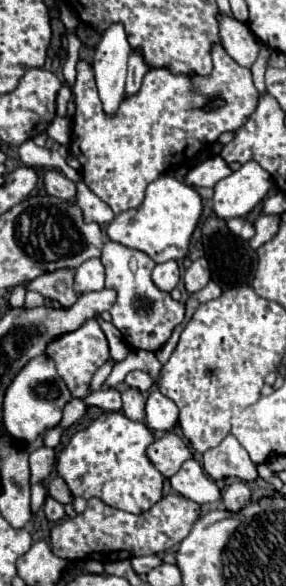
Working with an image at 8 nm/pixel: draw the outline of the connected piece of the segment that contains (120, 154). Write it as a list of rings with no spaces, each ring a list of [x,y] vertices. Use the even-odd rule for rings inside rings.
[[[213,44],[211,54],[213,54],[213,70],[207,76],[171,74],[169,68],[149,68],[149,72],[143,78],[141,90],[133,96],[125,96],[119,110],[113,116],[103,112],[101,100],[97,96],[91,64],[85,60],[77,62],[77,78],[73,84],[75,116],[73,116],[73,136],[71,136],[69,152],[81,162],[83,182],[89,186],[93,194],[97,194],[103,202],[107,202],[115,214],[137,208],[143,202],[145,188],[149,182],[157,180],[161,174],[173,172],[179,166],[187,166],[197,156],[197,150],[215,144],[223,132],[239,130],[247,122],[249,114],[253,114],[253,110],[257,108],[259,92],[253,86],[251,70],[239,66],[223,50],[221,44]],[[211,100],[223,100],[225,104],[205,110],[205,106]]]

